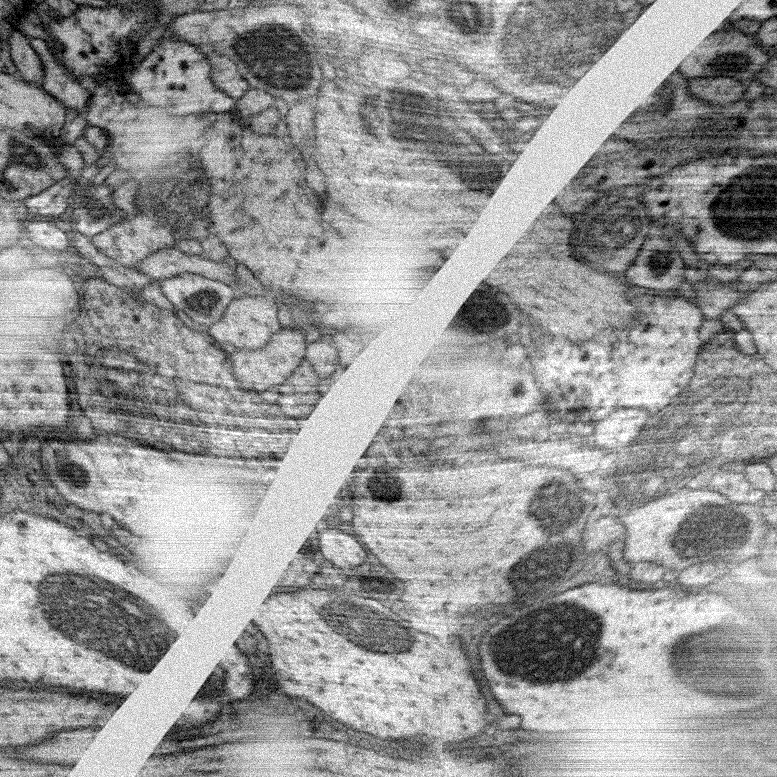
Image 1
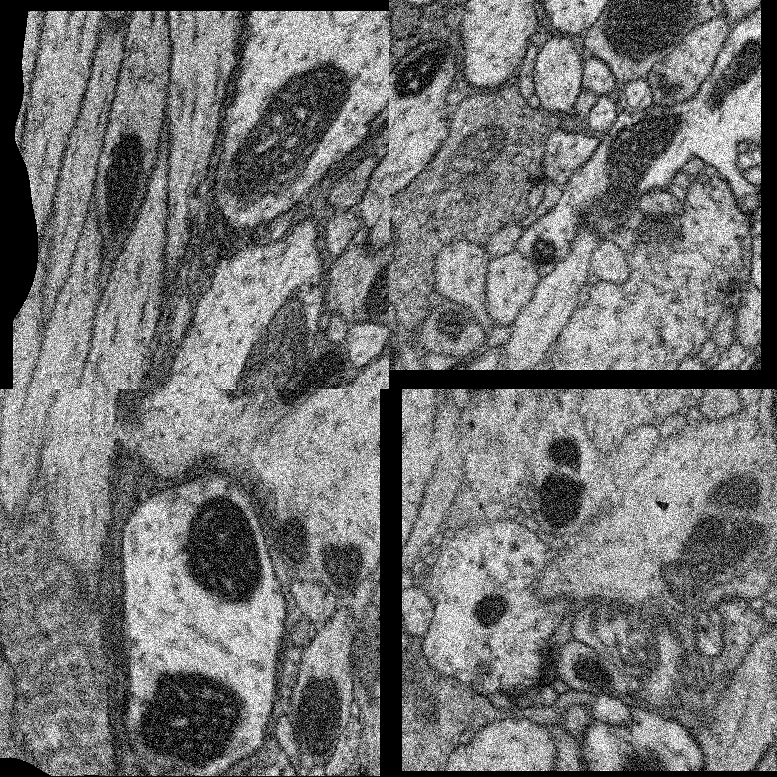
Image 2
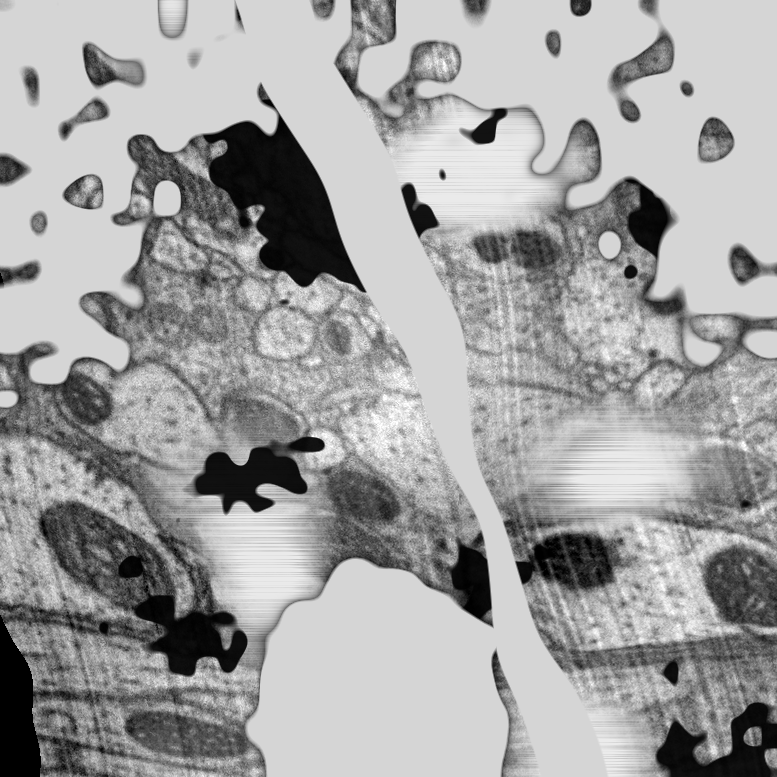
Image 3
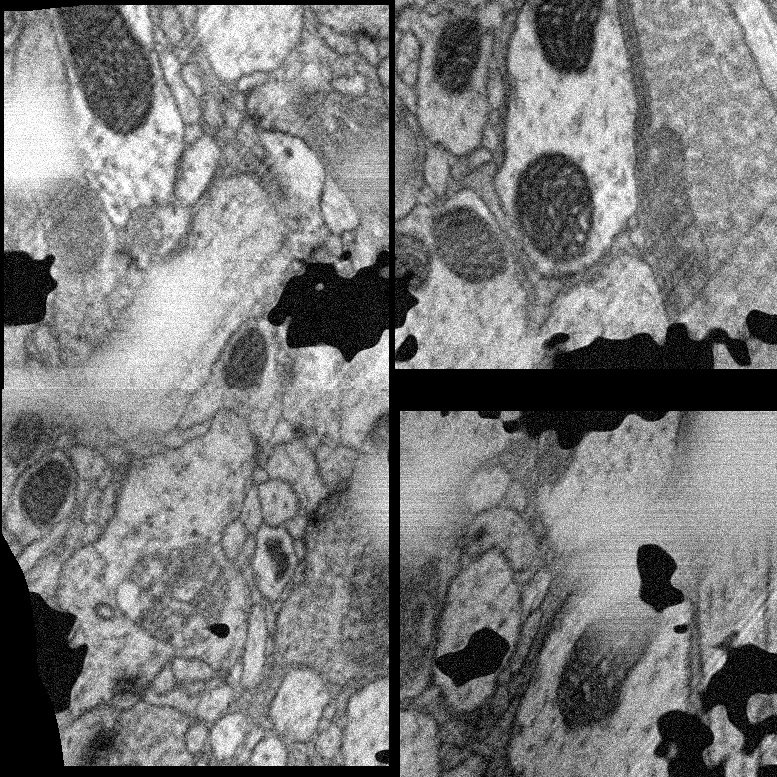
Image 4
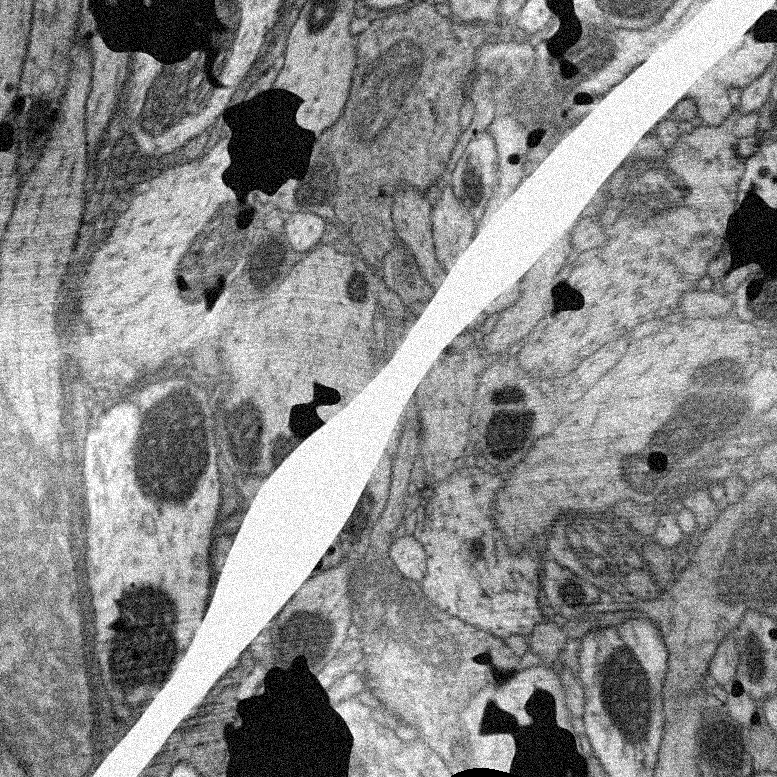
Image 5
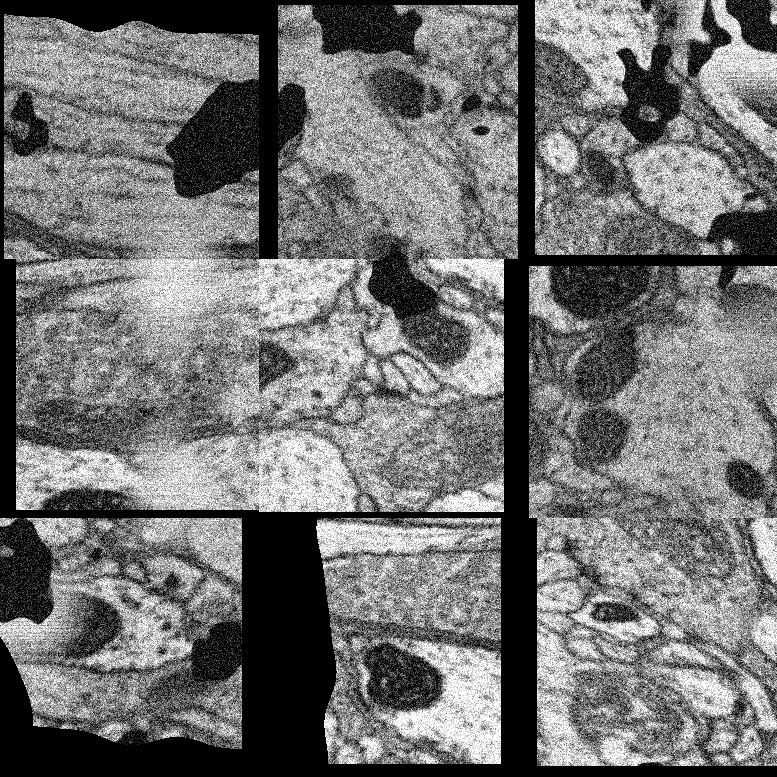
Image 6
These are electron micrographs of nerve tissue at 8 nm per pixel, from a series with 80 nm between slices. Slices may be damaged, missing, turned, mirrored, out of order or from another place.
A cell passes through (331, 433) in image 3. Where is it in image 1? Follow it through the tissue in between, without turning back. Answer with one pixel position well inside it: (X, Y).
(343, 551)

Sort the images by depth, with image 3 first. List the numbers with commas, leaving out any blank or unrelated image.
3, 2, 5, 1, 6, 4

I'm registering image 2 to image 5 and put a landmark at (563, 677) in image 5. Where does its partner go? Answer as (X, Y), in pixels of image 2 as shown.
(547, 740)

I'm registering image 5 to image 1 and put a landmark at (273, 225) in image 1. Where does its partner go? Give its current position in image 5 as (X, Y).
(607, 298)

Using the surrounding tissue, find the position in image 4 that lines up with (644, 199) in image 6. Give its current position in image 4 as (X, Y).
(451, 597)

